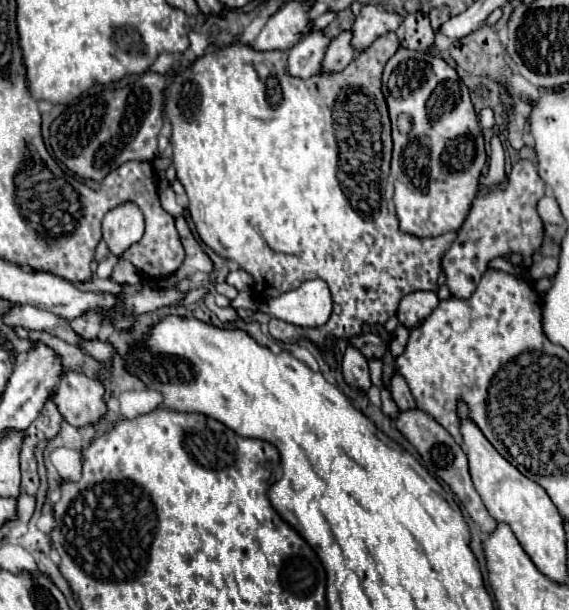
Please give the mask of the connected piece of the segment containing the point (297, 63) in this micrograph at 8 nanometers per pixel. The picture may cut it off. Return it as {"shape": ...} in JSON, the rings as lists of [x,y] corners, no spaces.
{"shape":[[[317,30],[309,32],[293,50],[289,50],[289,62],[287,72],[297,78],[309,78],[321,70],[321,62],[325,56],[325,50],[329,48],[331,38]]]}

